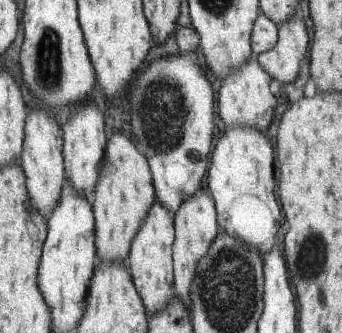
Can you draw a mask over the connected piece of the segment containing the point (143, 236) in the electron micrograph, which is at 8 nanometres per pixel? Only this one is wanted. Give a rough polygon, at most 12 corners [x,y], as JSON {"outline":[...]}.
{"outline":[[156,198],[127,268],[147,316],[173,301],[173,218]]}

